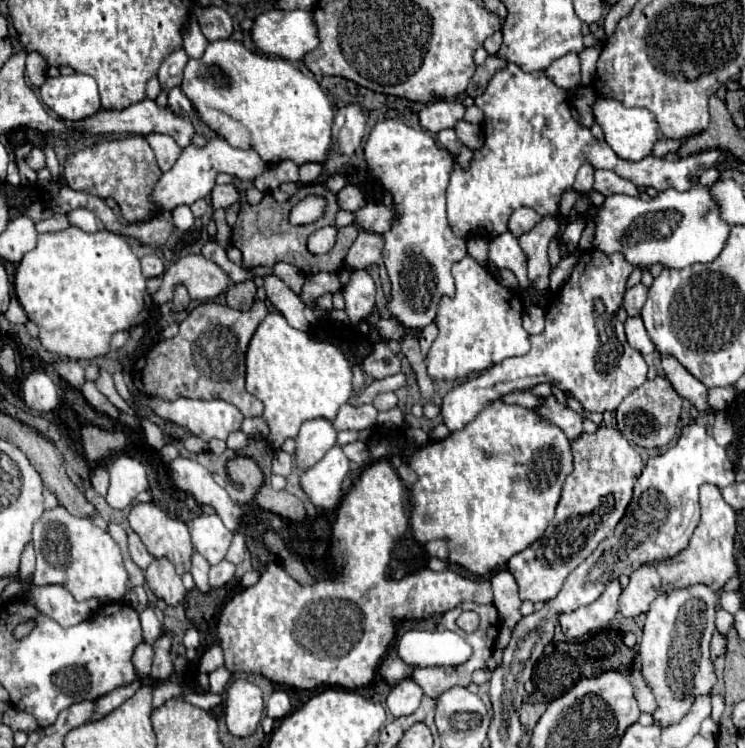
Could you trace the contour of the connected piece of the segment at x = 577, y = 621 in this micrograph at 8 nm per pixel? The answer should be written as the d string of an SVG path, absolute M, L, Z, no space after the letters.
M615 581L589 607L579 607L577 611L571 613L571 617L559 617L561 629L567 635L567 639L575 641L585 633L595 633L605 629L617 613L619 595L621 595L621 585L619 581Z

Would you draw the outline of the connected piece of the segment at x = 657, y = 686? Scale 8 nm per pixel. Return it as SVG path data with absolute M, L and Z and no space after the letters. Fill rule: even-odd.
M689 585L655 597L647 611L639 643L641 673L657 699L655 721L661 727L677 723L691 707L693 695L711 693L715 671L709 659L709 641L715 629L717 593L709 585ZM681 619L681 623L677 621Z

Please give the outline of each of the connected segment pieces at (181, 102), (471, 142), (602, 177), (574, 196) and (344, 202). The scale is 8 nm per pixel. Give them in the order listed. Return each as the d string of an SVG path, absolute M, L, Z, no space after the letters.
M173 87L169 91L169 109L179 113L181 117L185 117L185 113L189 113L193 109L193 105L191 105L191 101L185 97L185 93L179 87Z
M457 121L455 123L455 133L457 133L457 139L467 145L469 149L479 149L483 145L483 137L481 137L481 129L479 125L471 125L467 121Z
M595 169L593 189L597 189L603 195L615 195L615 193L625 193L625 195L631 195L631 197L639 195L637 187L631 181L619 177L613 171L603 171L603 169Z
M567 189L567 193L563 193L561 197L561 213L567 215L567 211L571 211L573 205L583 197L587 197L587 193L575 193L575 189Z
M347 185L345 189L341 189L337 193L337 199L339 199L341 209L345 209L345 211L357 211L367 203L365 195L355 185Z

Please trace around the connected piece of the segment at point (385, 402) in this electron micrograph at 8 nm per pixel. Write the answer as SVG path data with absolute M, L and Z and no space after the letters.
M379 393L375 399L373 399L373 405L379 409L379 411L387 411L387 409L393 409L397 405L397 395L395 393Z

